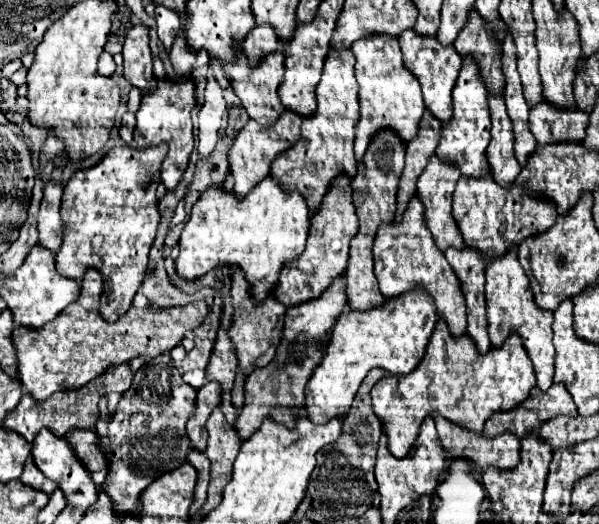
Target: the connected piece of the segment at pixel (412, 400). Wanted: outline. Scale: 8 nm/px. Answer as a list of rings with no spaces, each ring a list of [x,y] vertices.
[[[440,321],[430,337],[426,355],[410,375],[388,375],[372,387],[372,409],[388,437],[388,449],[398,459],[404,459],[420,433],[420,423],[426,417],[440,413],[458,427],[482,433],[484,423],[494,413],[520,407],[534,385],[536,377],[532,361],[518,335],[508,337],[500,349],[490,349],[486,355],[480,355],[468,335],[454,339],[448,327]]]

